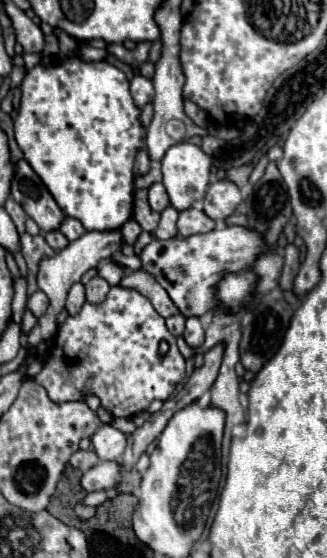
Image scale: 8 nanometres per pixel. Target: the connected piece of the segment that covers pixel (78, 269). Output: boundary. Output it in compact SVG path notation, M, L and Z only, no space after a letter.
M121 228L117 230L107 230L107 232L99 232L99 230L91 230L91 232L85 232L79 240L71 242L67 248L59 250L55 256L51 258L45 258L41 260L39 264L39 274L37 274L37 282L39 282L39 288L49 296L49 310L45 316L39 318L37 326L29 332L27 336L27 344L29 344L29 350L27 350L27 356L29 354L37 354L37 346L39 342L47 340L49 336L55 336L57 332L57 326L55 326L55 316L63 310L65 306L65 298L67 298L67 290L81 280L81 276L95 268L101 260L109 260L115 252L119 252L123 248L123 236L121 236Z

